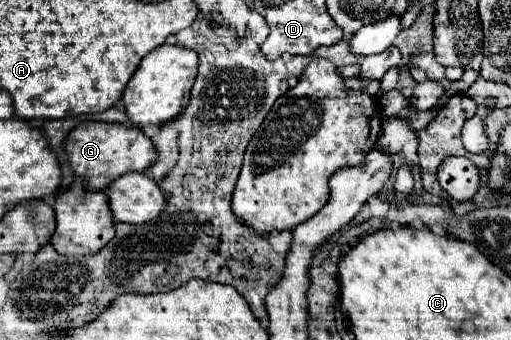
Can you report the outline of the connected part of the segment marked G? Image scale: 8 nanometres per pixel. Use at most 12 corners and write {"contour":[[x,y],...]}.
{"contour":[[82,121],[64,151],[86,189],[156,157],[138,127]]}

